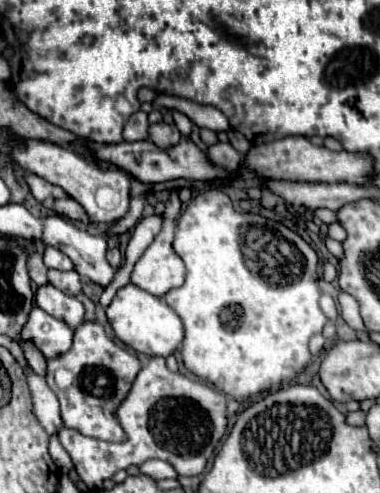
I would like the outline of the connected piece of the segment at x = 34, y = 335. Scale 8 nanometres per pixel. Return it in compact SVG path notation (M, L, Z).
M39 306L29 312L23 330L17 334L17 342L21 346L33 344L47 360L65 354L71 348L71 338L73 330L67 328L61 320L49 316Z

